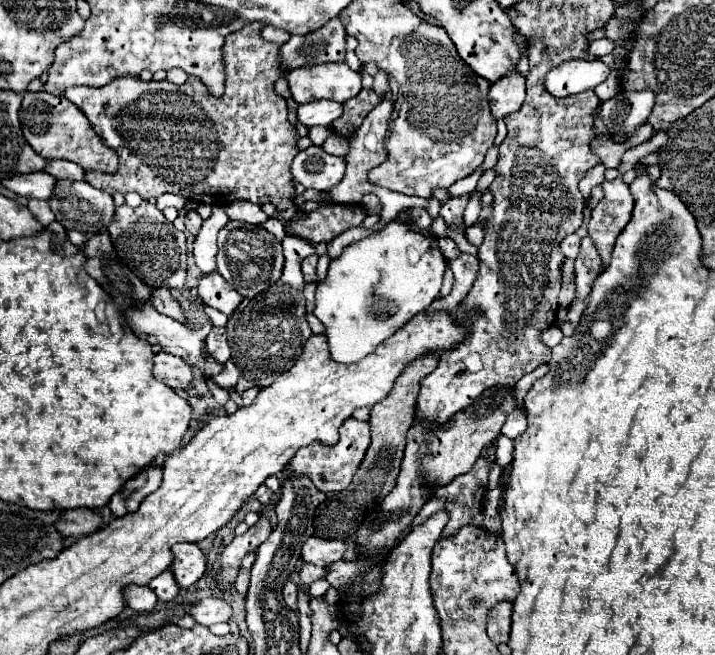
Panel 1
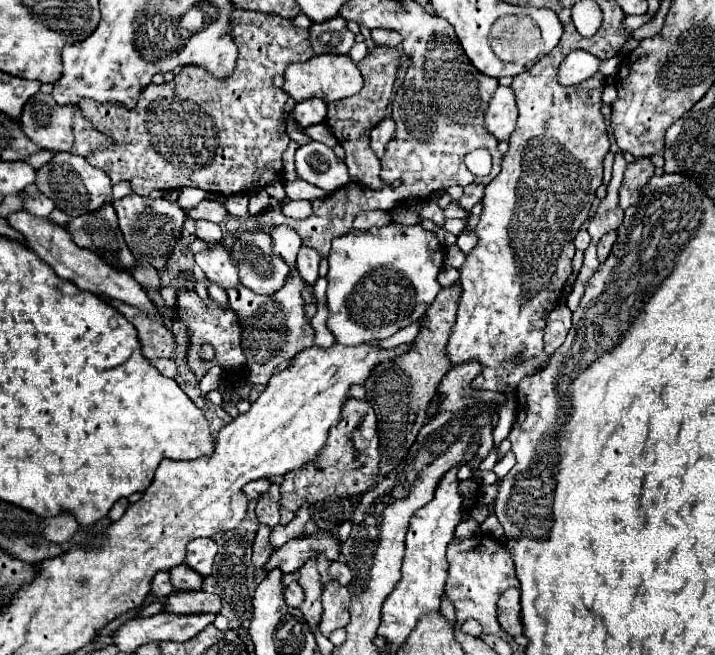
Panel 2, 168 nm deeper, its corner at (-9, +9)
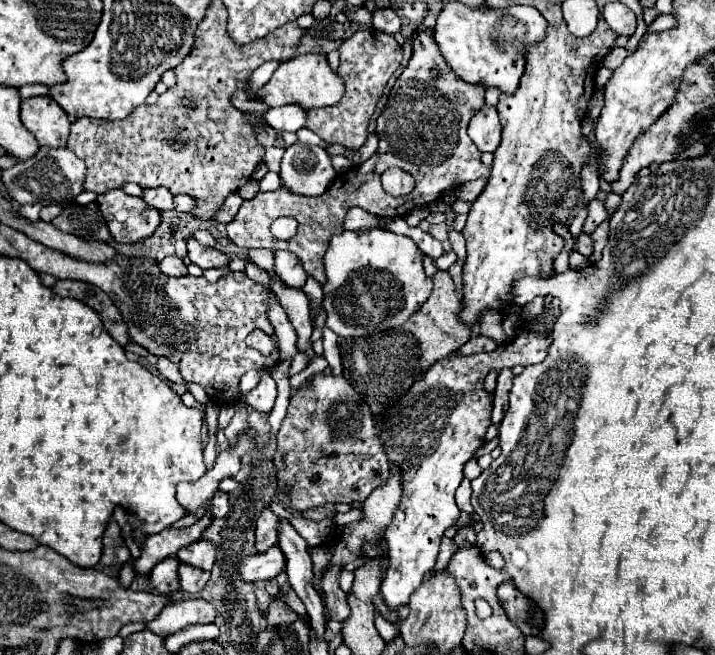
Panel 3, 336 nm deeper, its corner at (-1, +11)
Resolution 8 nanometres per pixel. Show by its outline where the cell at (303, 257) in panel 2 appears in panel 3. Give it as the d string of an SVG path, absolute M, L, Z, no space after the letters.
M275 250L275 274L285 282L285 286L289 288L303 288L307 274L303 272L303 266L299 264L299 260L295 258L295 254L285 252L285 250Z

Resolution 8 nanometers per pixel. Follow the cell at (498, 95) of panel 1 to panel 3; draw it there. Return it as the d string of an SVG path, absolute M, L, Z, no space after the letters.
M493 106L481 108L469 124L469 136L481 152L495 152L501 142L501 124Z

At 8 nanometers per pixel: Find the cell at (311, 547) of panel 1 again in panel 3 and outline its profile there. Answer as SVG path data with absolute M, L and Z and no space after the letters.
M279 546L263 552L247 556L239 562L239 578L243 582L257 582L257 580L269 580L281 574L285 568L285 556Z

